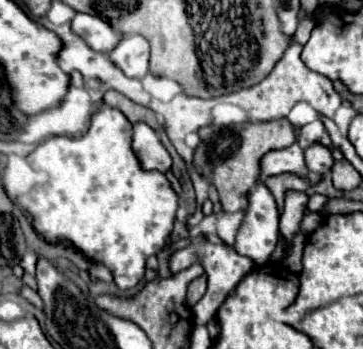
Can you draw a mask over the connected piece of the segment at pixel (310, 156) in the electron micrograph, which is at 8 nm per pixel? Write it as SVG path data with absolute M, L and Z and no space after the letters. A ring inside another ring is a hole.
M309 147L305 151L305 163L311 173L329 175L333 167L333 157L331 157L331 151L327 151L325 147Z

